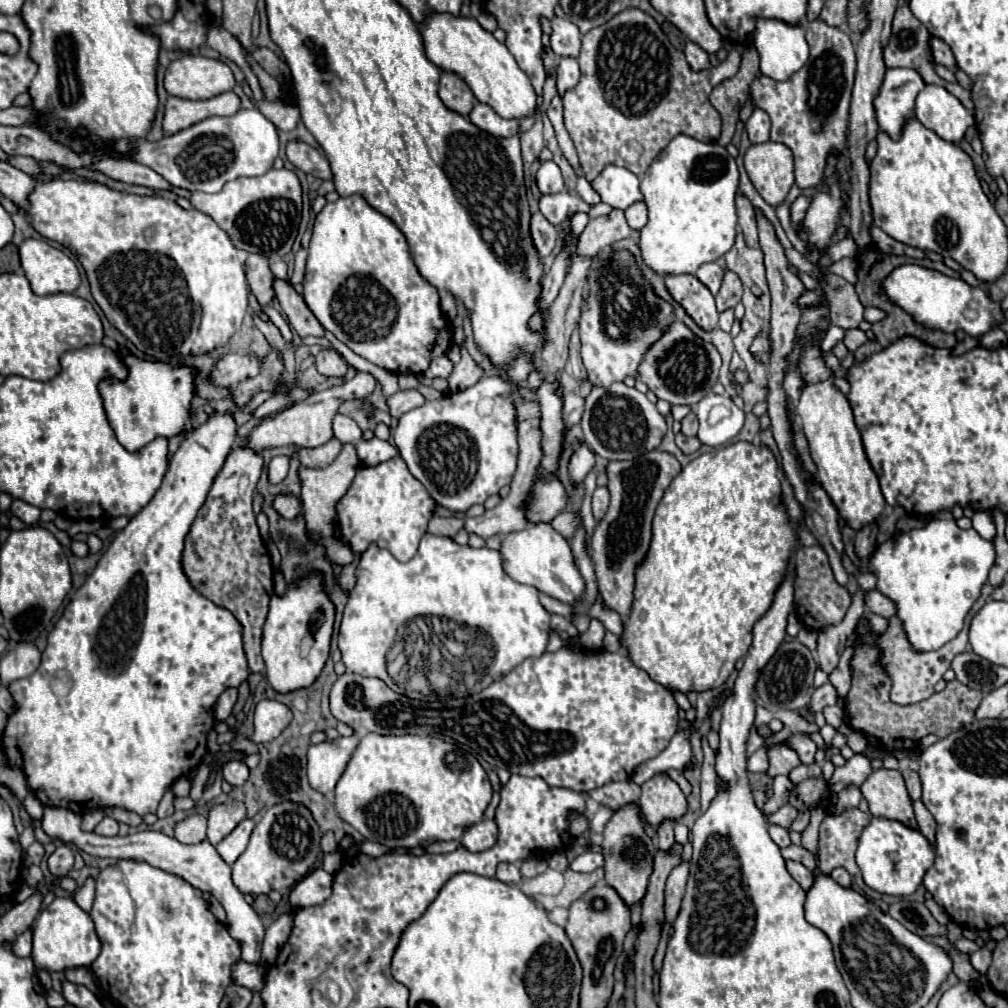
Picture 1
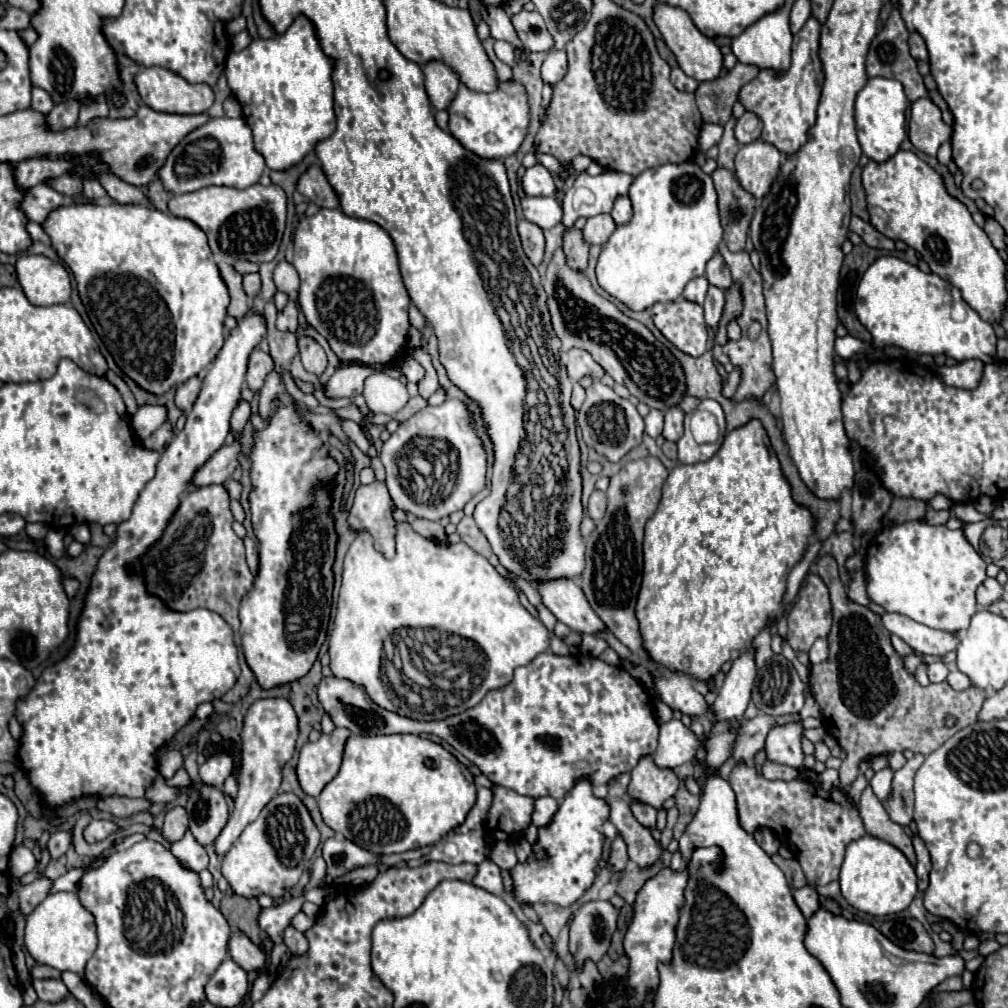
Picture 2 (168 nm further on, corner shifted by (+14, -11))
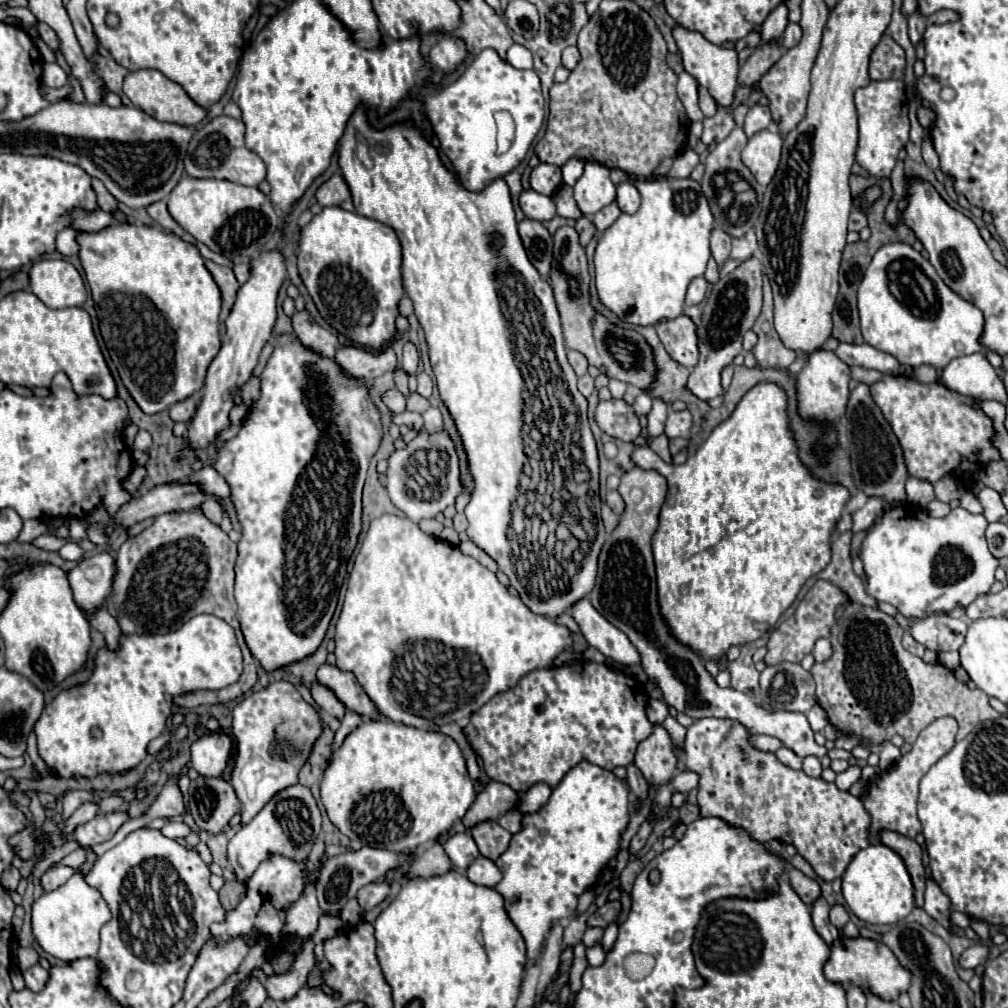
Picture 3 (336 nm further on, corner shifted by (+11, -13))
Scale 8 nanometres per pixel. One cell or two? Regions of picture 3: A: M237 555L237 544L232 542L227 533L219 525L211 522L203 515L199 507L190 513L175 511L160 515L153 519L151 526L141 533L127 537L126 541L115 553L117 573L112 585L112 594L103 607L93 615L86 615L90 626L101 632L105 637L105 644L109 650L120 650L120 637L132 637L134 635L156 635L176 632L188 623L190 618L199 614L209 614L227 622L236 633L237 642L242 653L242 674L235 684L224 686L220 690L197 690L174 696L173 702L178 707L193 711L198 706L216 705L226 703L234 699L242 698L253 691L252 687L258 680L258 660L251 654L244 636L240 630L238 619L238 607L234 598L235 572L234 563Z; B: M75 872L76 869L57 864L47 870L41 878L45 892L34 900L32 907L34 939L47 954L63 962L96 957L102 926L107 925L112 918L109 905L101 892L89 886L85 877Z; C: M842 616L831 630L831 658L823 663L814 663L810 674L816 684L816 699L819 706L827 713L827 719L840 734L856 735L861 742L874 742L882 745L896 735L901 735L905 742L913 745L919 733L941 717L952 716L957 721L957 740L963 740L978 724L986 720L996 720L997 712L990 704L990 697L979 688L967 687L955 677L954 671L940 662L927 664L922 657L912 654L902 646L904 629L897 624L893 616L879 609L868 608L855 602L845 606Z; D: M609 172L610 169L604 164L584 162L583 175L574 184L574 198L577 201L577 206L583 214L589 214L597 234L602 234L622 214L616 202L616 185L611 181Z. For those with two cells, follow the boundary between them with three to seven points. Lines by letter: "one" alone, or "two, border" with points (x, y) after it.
A: two, border (106, 607), (118, 624), (119, 632), (122, 635)
B: two, border (74, 874), (54, 889), (45, 891)
C: one
D: two, border (615, 201), (613, 200), (601, 209), (589, 214)

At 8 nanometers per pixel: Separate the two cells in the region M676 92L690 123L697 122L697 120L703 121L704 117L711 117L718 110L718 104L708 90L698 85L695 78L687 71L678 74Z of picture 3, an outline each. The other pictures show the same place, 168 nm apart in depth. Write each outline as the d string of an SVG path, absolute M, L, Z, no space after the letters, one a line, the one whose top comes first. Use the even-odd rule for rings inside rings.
M687 71L678 74L676 92L686 110L690 123L697 122L697 120L703 121L704 115L698 103L698 82Z
M698 85L698 103L704 117L711 117L718 110L717 102L715 102L713 97L711 97L708 90L700 85Z

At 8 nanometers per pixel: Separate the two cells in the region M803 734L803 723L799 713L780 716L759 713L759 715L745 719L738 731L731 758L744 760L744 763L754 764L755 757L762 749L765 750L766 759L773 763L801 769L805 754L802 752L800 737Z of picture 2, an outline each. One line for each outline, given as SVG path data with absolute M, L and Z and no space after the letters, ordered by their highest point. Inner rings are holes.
M760 712L751 720L745 719L738 731L731 758L754 764L756 755L765 748L766 737L772 728L801 722L799 713L772 716Z
M802 722L772 728L765 740L765 761L800 770L805 758L800 742L802 734Z

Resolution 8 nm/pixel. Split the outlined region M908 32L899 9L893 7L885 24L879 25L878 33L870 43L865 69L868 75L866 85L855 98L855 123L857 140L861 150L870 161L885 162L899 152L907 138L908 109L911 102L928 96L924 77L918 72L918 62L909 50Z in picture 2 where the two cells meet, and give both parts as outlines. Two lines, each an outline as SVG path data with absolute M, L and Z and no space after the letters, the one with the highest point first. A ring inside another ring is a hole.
M893 7L888 20L886 20L885 24L881 23L879 25L878 33L870 43L865 60L865 69L868 77L884 77L898 80L902 83L908 101L914 102L918 98L928 96L929 90L924 84L924 77L918 72L917 60L914 60L910 55L908 42L910 36L911 33L908 32L904 25L899 9Z
M868 77L855 98L855 123L857 140L861 150L870 161L885 162L899 152L903 140L907 138L908 101L902 83L892 78Z

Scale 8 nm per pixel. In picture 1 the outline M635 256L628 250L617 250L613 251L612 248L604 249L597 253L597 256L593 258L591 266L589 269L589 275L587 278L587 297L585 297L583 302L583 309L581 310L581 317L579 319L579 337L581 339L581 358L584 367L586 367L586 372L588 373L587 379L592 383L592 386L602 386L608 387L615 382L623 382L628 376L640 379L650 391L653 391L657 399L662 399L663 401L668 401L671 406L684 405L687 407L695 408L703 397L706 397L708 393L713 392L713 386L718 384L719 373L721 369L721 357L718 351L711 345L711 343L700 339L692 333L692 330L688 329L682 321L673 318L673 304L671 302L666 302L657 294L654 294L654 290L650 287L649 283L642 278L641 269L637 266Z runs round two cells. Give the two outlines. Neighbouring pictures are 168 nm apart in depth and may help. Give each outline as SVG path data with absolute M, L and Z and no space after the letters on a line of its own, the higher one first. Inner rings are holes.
M607 248L597 253L591 262L587 278L587 297L583 302L578 326L582 343L581 358L592 386L608 387L615 382L623 382L628 376L637 378L638 366L647 349L653 346L673 322L673 304L654 294L649 283L642 278L636 261L633 253L628 250L613 251L612 248Z
M673 318L673 322L669 328L653 343L653 346L647 349L645 356L642 358L640 366L638 366L637 379L640 379L650 391L653 391L657 399L668 401L671 406L684 405L695 408L703 397L713 392L713 386L718 384L719 373L721 369L721 357L718 351L711 343L700 339L688 329L682 321Z

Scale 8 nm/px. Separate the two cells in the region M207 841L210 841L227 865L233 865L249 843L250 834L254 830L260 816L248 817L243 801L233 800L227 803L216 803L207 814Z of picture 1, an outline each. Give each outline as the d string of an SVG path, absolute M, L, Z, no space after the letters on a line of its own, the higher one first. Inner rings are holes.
M232 799L212 805L207 815L207 841L216 846L246 818L247 809L243 801Z
M260 816L244 818L240 821L236 828L232 830L218 845L216 849L218 854L222 857L222 860L226 861L227 865L233 865L240 857L240 854L243 853L244 849L249 843L250 834L254 830L256 823L258 822Z

